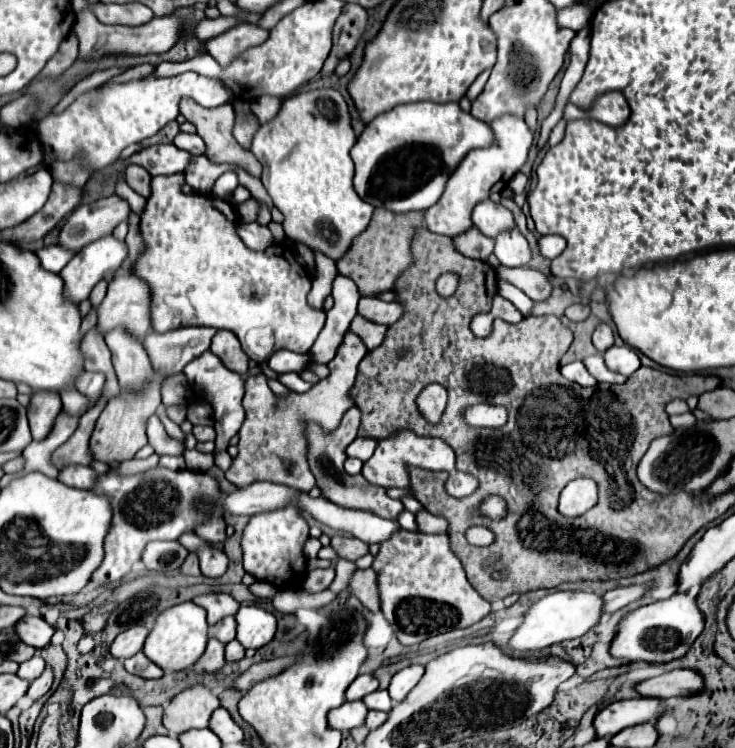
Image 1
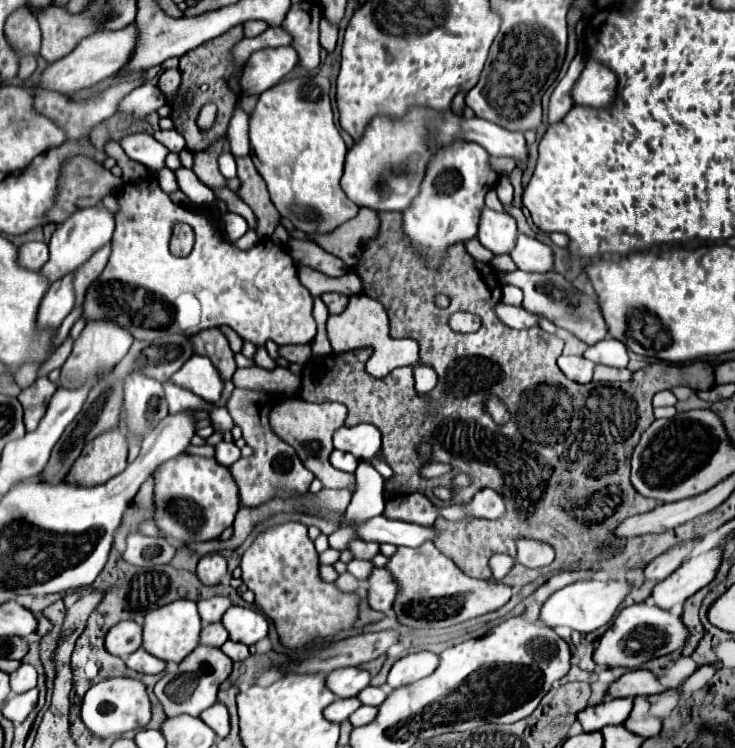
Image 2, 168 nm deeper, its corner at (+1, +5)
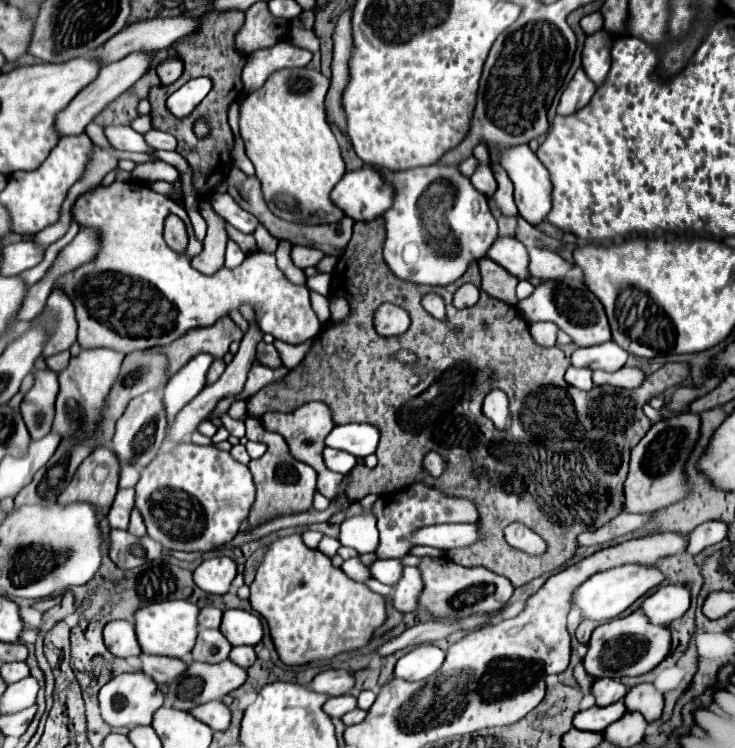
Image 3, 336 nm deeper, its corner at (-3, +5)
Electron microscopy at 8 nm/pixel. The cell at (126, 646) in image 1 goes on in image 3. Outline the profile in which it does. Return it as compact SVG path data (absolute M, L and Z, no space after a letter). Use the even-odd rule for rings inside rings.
M112 621L104 627L104 645L116 657L140 655L140 645L136 641L134 625L128 621Z

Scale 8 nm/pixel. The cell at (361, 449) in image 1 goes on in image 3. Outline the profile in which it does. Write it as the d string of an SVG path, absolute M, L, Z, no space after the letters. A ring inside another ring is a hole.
M348 423L348 425L336 425L332 429L332 433L326 437L326 447L352 453L354 457L366 457L376 451L378 439L380 435L372 425Z

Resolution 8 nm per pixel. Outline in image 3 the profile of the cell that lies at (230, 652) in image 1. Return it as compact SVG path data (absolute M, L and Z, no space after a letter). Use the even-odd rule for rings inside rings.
M234 647L230 651L230 661L244 667L244 669L248 669L256 661L256 653L254 653L252 647Z

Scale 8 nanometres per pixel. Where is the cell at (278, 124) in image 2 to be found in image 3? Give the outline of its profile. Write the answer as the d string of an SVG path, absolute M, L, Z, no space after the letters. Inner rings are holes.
M280 69L240 103L240 135L262 183L262 197L276 217L290 223L322 225L344 217L330 201L330 191L346 169L324 115L328 85L328 77L316 69Z

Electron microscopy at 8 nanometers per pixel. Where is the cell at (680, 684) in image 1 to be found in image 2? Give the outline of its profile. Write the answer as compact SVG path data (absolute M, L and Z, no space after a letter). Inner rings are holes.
M634 669L624 673L618 681L612 683L608 689L610 697L638 697L638 695L656 695L666 691L658 679L656 673L646 671L646 669Z

